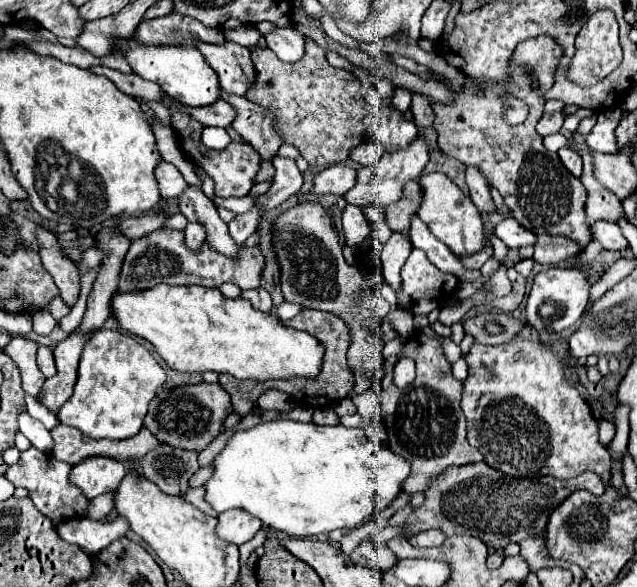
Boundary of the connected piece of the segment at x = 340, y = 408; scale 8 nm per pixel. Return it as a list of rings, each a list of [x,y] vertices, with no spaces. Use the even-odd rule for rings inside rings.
[[[347,397],[347,399],[341,399],[341,401],[337,401],[337,403],[335,403],[335,407],[333,407],[333,411],[335,411],[339,417],[343,417],[343,415],[357,413],[357,407],[355,407],[355,405],[353,405],[353,401]]]

